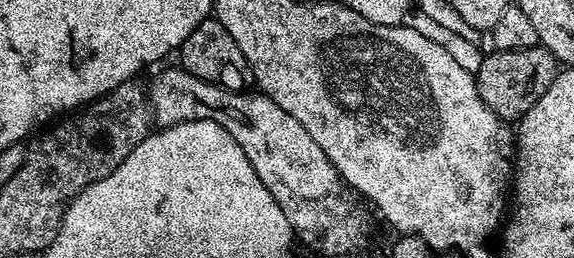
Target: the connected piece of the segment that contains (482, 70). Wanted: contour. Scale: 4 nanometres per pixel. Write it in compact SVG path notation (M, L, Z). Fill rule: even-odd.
M527 48L526 50L510 50L509 52L494 51L485 55L480 61L480 68L475 72L476 89L486 106L498 114L505 122L518 122L550 90L550 82L554 82L558 71L558 61L550 50Z

